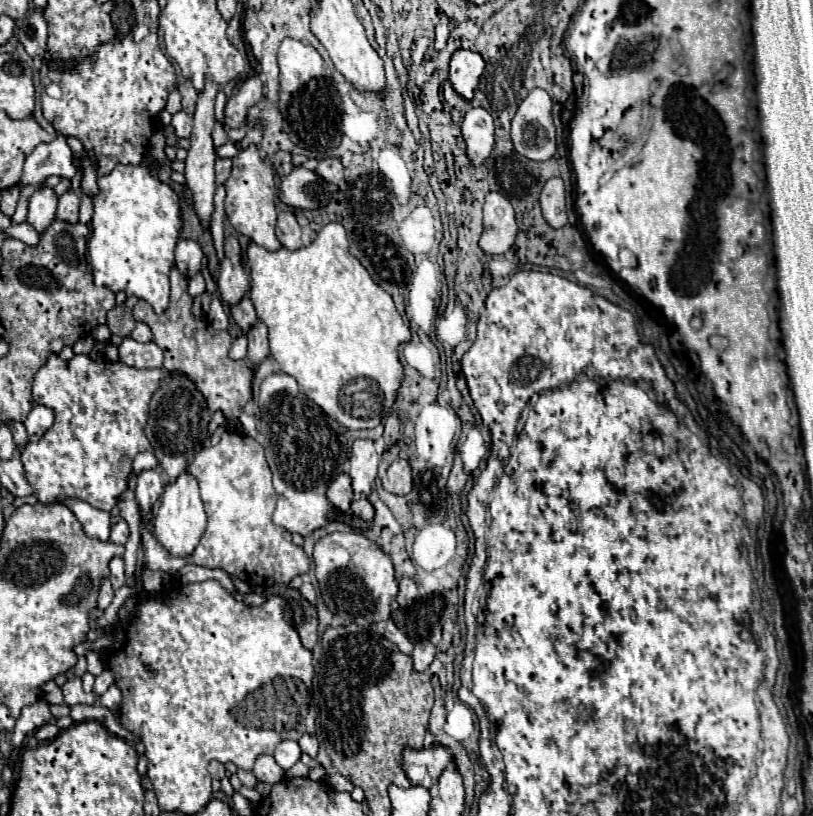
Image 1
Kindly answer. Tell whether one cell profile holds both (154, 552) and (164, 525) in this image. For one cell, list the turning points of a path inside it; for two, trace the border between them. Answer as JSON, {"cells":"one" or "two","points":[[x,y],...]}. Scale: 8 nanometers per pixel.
{"cells":"two","points":[[153,519],[154,535],[161,543],[161,546],[171,556],[180,557],[180,559],[190,557]]}

